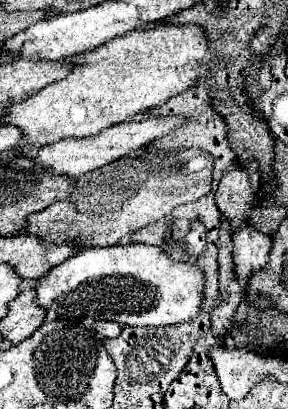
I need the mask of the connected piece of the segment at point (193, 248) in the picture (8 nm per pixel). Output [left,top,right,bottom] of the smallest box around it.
[185,223,205,255]

